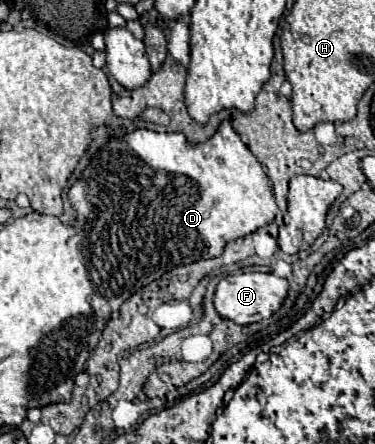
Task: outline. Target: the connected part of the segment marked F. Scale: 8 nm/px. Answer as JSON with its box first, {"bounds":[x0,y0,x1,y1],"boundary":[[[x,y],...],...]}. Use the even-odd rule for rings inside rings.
{"bounds":[213,272,289,324],"boundary":[[[251,272],[251,274],[237,274],[223,278],[217,284],[213,302],[223,318],[233,320],[235,324],[253,324],[275,314],[281,308],[283,300],[287,298],[287,292],[289,292],[289,282],[285,278],[279,278],[275,274]]]}

